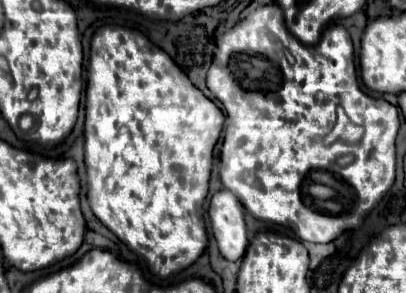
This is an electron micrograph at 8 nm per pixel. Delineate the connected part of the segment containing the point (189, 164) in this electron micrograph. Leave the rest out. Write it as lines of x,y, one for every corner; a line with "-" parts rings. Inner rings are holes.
103,26
96,31
92,38
90,48
90,62
88,62
88,86
86,86
86,124
84,124
84,140
86,140
86,184
88,184
88,202
96,218
112,230
130,250
144,256
148,264
154,264
158,260
164,260
166,268
170,272
180,272
188,268
206,248
206,228
204,228
204,210
202,200
208,194
208,180
212,170
212,150
214,144
220,138
224,124
224,114
220,108
208,100
190,80
188,76
172,62
172,58
152,44
142,32
128,29
122,26

